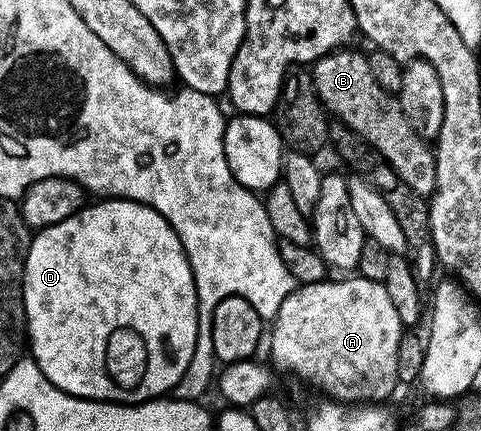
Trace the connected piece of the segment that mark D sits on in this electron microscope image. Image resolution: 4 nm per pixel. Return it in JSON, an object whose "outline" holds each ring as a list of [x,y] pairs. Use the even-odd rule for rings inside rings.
{"outline":[[[128,198],[98,200],[95,206],[87,204],[80,212],[68,216],[68,220],[60,220],[60,224],[52,224],[37,231],[30,239],[22,291],[26,309],[29,357],[34,359],[40,372],[44,372],[44,376],[48,376],[52,384],[56,384],[56,388],[77,398],[91,398],[97,402],[137,404],[169,395],[177,386],[180,376],[184,376],[184,368],[188,368],[192,352],[196,352],[198,293],[190,261],[184,252],[180,236],[176,236],[167,218],[159,210],[153,210],[143,202],[131,202]]]}

